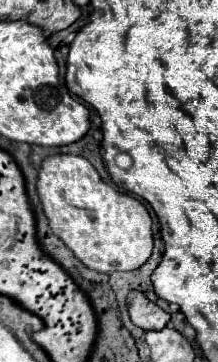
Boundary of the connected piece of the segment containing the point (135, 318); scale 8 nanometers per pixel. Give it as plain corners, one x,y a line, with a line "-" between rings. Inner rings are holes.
133,291
127,297
129,315
135,325
141,329
155,329
161,331
169,323
169,313
165,313
159,305
149,301
141,291

